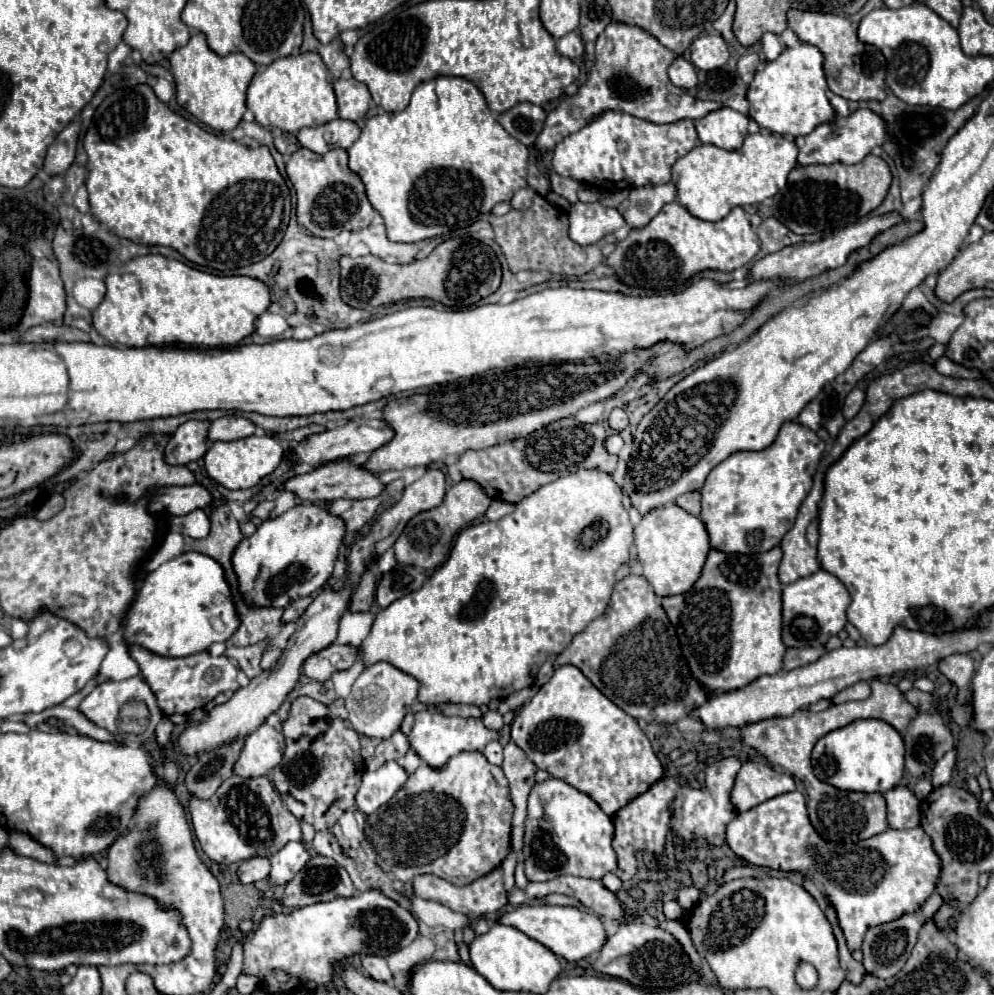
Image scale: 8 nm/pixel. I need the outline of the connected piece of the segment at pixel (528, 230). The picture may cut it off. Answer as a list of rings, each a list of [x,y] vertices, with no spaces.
[[[535,195],[533,205],[527,213],[507,213],[503,217],[489,215],[489,223],[495,231],[495,243],[501,247],[511,273],[531,269],[531,271],[549,271],[557,275],[585,275],[597,265],[603,263],[601,245],[577,245],[567,235],[567,213],[551,205],[545,197]]]

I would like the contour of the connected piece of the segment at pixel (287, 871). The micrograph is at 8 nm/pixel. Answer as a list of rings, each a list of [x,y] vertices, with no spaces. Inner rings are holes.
[[[287,843],[277,855],[271,857],[271,873],[267,877],[269,887],[287,885],[309,861],[309,853],[303,843]]]

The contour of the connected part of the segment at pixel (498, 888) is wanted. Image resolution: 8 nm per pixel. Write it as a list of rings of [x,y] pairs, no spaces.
[[[501,867],[493,869],[489,875],[477,879],[465,887],[451,885],[445,879],[435,877],[435,875],[419,875],[413,879],[413,889],[415,889],[415,897],[437,901],[437,903],[441,903],[441,905],[445,905],[457,913],[469,915],[473,919],[477,919],[481,915],[495,915],[501,911],[501,907],[507,905],[507,895],[503,895],[503,871],[501,871]]]

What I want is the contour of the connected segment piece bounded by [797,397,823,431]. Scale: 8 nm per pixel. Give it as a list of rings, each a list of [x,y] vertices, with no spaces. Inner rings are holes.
[[[819,397],[819,399],[813,399],[809,405],[805,405],[805,409],[801,411],[801,415],[799,415],[797,421],[801,425],[817,431],[821,427],[821,419],[823,417],[821,417],[821,397]]]

